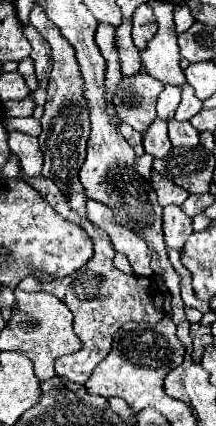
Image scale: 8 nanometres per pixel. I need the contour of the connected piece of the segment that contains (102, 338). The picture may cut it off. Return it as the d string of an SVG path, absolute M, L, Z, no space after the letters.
M22 175L22 179L26 179L48 201L48 205L54 207L54 211L58 211L58 215L64 215L66 221L72 221L78 227L82 227L94 243L94 257L88 261L88 265L84 269L80 269L74 275L68 275L64 279L56 279L52 283L40 285L42 291L56 295L60 301L67 305L74 315L74 331L84 343L82 351L56 359L56 375L66 377L74 383L86 383L86 379L90 379L90 375L92 375L92 369L108 355L114 333L124 323L128 323L128 321L156 323L164 317L164 307L162 307L164 295L158 289L158 285L156 285L156 289L150 289L152 279L132 277L132 275L126 275L114 267L114 263L112 263L114 247L110 243L110 237L104 231L98 231L98 227L94 227L88 219L82 219L76 211L72 211L68 201L66 201L66 195L50 179L28 177L28 175Z

